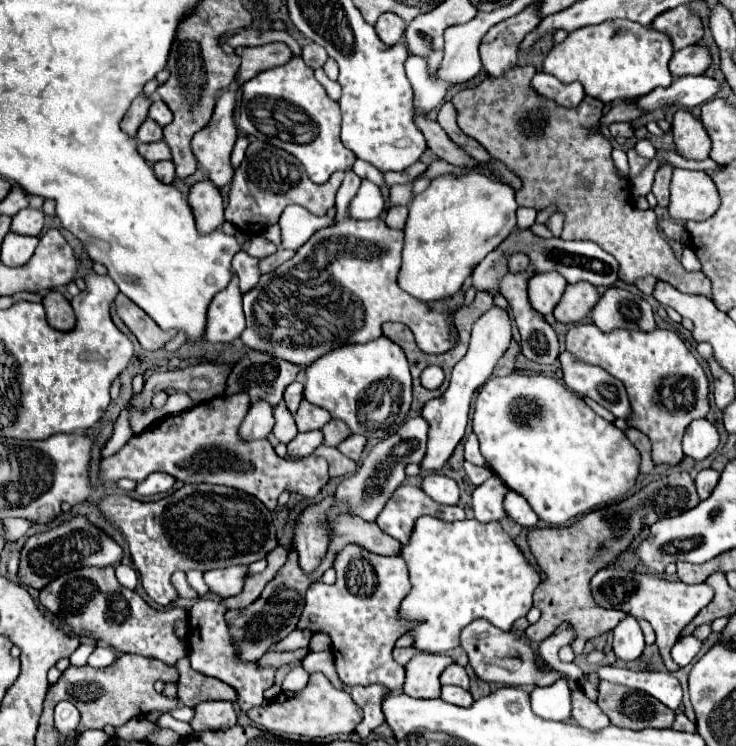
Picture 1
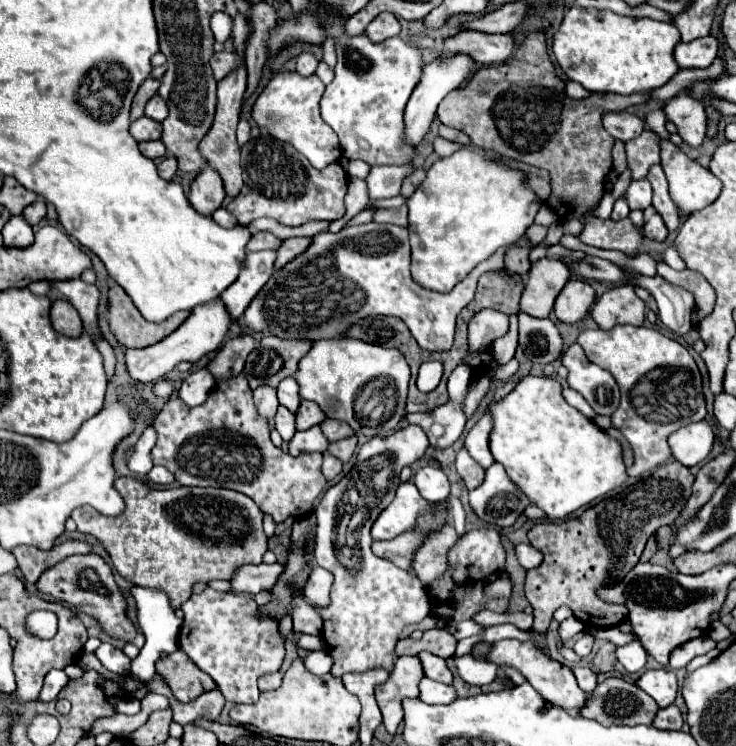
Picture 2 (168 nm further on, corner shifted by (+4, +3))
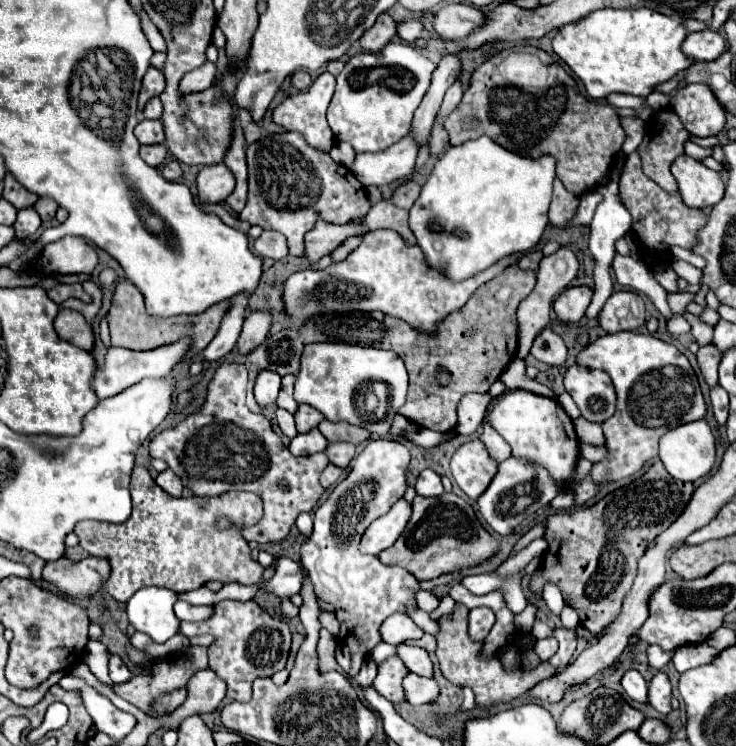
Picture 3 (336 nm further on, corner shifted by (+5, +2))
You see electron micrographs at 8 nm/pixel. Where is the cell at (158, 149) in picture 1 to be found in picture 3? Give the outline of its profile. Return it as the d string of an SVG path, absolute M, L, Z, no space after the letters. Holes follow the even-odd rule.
M153 144L153 146L141 146L141 158L149 164L149 166L153 166L153 168L157 168L157 166L161 166L163 164L163 160L165 160L165 154L167 154L167 148L165 148L165 144Z

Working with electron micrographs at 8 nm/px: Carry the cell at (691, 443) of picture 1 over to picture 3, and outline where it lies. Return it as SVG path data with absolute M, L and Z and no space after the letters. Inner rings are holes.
M695 420L691 424L681 424L675 430L665 432L659 440L659 458L665 470L681 482L695 482L707 476L715 464L715 438L709 424L705 420Z

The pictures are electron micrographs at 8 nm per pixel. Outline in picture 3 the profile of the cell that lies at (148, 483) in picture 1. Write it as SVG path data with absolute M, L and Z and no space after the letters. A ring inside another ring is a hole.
M165 470L157 476L157 484L173 498L179 498L183 496L183 484L181 484L181 478L177 478L177 474L173 474L171 470Z

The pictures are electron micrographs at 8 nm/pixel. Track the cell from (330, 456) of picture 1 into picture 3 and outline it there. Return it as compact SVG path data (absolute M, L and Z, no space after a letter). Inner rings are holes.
M329 464L329 466L325 468L325 472L321 474L321 486L323 486L323 488L331 488L331 486L341 478L341 474L343 474L341 468Z

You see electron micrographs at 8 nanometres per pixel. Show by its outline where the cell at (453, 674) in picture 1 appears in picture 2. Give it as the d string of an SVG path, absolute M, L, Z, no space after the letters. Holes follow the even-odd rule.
M422 651L418 657L422 661L422 667L424 667L424 675L426 677L430 677L434 681L440 681L440 683L452 685L452 671L448 669L446 659L436 657L436 655L428 653L428 651Z

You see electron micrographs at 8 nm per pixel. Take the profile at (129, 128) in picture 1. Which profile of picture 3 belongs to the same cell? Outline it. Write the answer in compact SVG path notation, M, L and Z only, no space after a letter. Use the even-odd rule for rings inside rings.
M149 66L145 78L143 78L143 86L141 86L141 94L139 94L139 110L145 108L147 100L151 100L153 96L159 96L165 90L165 76L159 68Z

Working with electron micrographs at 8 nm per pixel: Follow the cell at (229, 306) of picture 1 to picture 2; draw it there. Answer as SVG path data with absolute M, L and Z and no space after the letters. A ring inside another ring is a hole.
M220 299L202 303L194 311L190 311L188 319L174 333L170 333L156 345L150 345L144 349L128 349L126 351L126 367L132 375L132 379L136 379L138 383L156 383L162 375L172 371L180 361L196 363L206 353L218 349L224 335L228 333L230 325L232 325L232 317L230 317L228 309L224 309Z

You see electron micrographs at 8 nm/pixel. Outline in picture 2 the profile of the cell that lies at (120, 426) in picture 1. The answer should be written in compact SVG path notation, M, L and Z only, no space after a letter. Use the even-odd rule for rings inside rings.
M250 335L230 339L212 361L208 361L206 369L212 373L214 381L228 381L230 377L236 377L246 363L248 353L254 349L254 339Z

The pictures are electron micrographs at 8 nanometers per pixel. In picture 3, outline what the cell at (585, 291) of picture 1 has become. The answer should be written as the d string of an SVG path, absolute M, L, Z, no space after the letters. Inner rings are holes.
M569 286L559 294L555 300L555 312L557 316L569 324L569 322L579 322L585 316L585 310L591 302L593 290L589 286Z

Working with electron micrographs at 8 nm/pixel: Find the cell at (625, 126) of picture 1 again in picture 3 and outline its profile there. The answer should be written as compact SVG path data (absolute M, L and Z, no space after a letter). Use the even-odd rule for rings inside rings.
M631 116L631 118L621 118L621 126L625 128L625 142L623 142L623 152L625 154L631 154L637 150L637 146L641 144L643 136L645 136L645 126L643 126L643 120L639 120L637 116Z

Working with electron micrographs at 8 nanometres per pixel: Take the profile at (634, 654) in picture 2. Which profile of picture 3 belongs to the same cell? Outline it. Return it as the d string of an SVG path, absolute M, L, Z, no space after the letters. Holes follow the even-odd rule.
M629 670L623 680L621 680L621 686L623 690L627 692L627 696L635 702L641 702L641 704L647 704L647 682L643 680L643 676L637 672L637 670Z

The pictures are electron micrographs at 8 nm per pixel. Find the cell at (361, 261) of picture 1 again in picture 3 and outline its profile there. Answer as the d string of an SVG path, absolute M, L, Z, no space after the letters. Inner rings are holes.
M373 230L363 236L359 248L353 250L345 262L331 264L325 270L293 274L287 282L283 282L283 300L287 316L291 316L295 324L303 324L307 318L321 312L379 310L387 316L409 322L421 332L431 332L439 320L443 320L449 312L459 310L483 282L501 274L515 258L517 254L507 256L467 280L453 282L441 270L433 270L425 262L425 254L419 246L405 246L403 238L393 230Z

